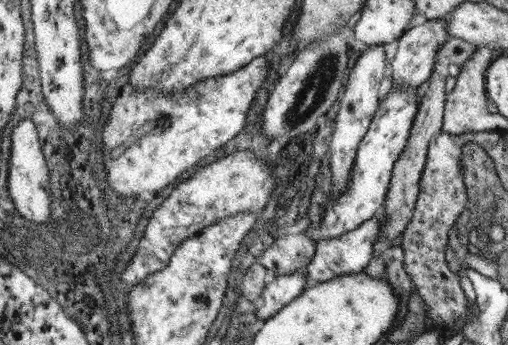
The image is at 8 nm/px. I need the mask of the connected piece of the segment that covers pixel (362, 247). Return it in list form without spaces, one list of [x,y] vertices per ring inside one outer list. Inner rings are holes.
[[[379,210],[373,218],[369,218],[365,224],[361,224],[359,228],[351,230],[351,232],[345,232],[343,236],[331,236],[329,240],[321,240],[317,242],[317,248],[315,248],[315,256],[313,260],[307,264],[305,274],[307,274],[307,288],[309,286],[315,286],[319,282],[327,282],[327,280],[333,280],[335,276],[341,276],[341,274],[351,274],[351,272],[361,272],[367,268],[367,262],[371,260],[371,256],[375,254],[373,252],[373,246],[381,236],[381,230],[383,226],[387,224],[387,214],[385,210]]]

